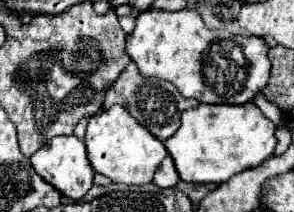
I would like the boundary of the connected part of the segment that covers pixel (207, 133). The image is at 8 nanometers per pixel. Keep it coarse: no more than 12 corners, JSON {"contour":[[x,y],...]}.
{"contour":[[254,102],[198,104],[164,142],[180,180],[222,184],[274,154]]}

